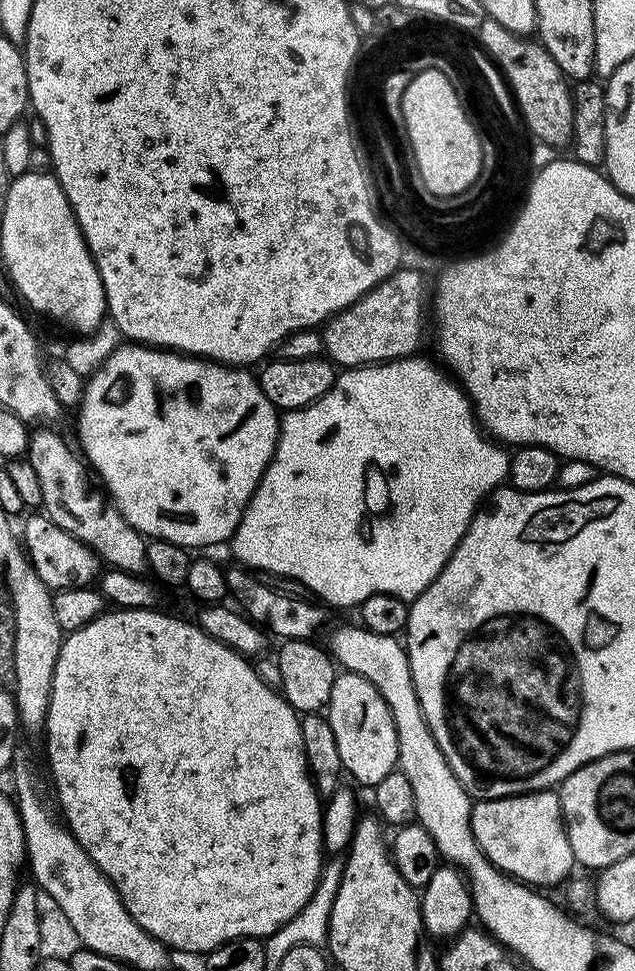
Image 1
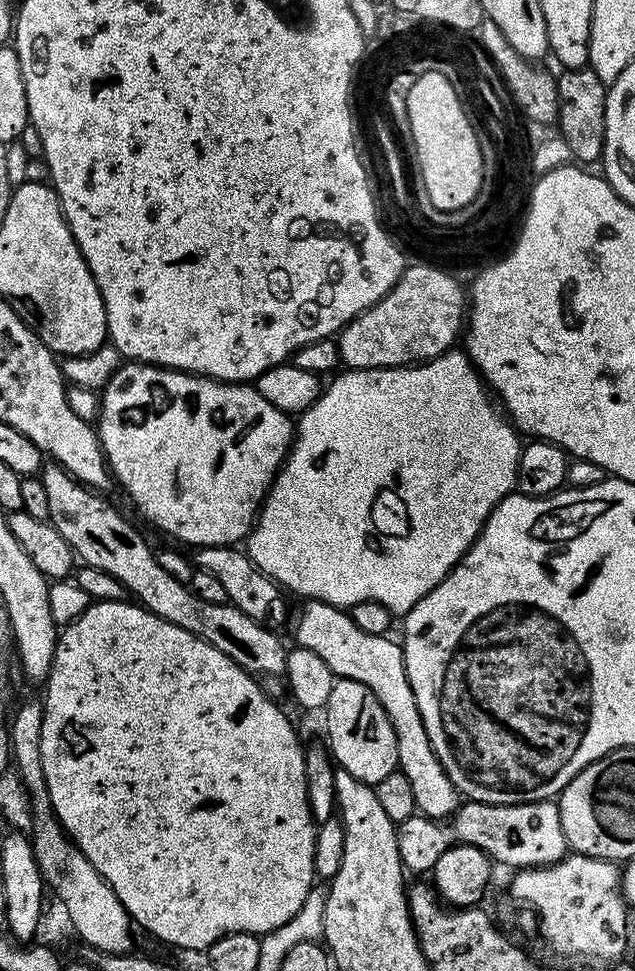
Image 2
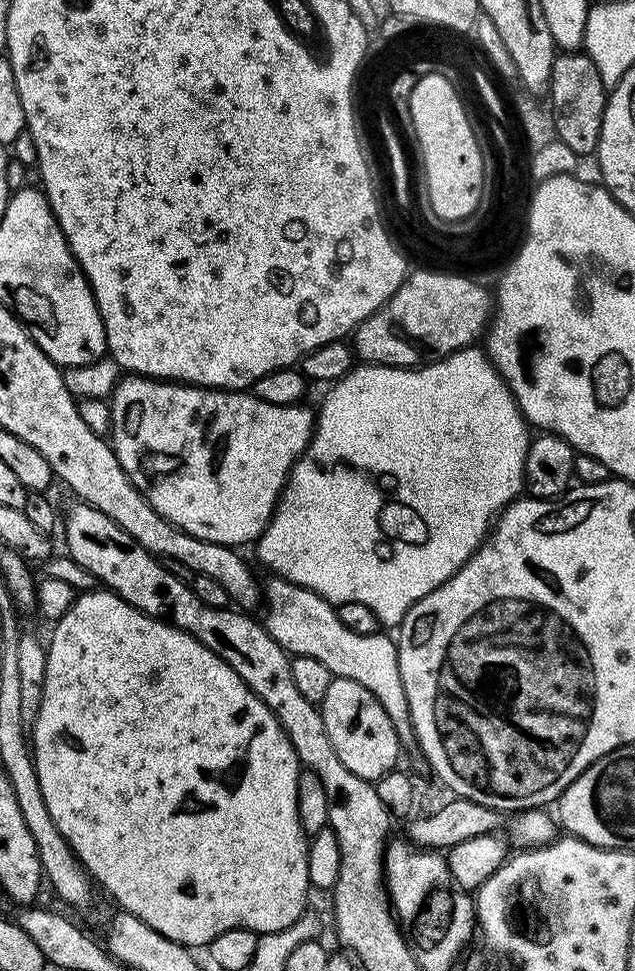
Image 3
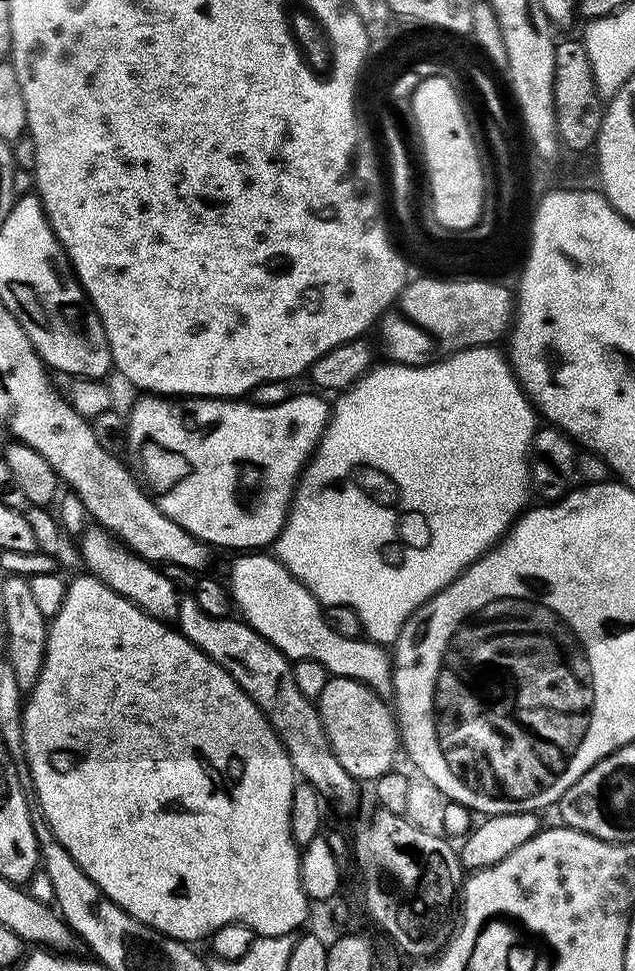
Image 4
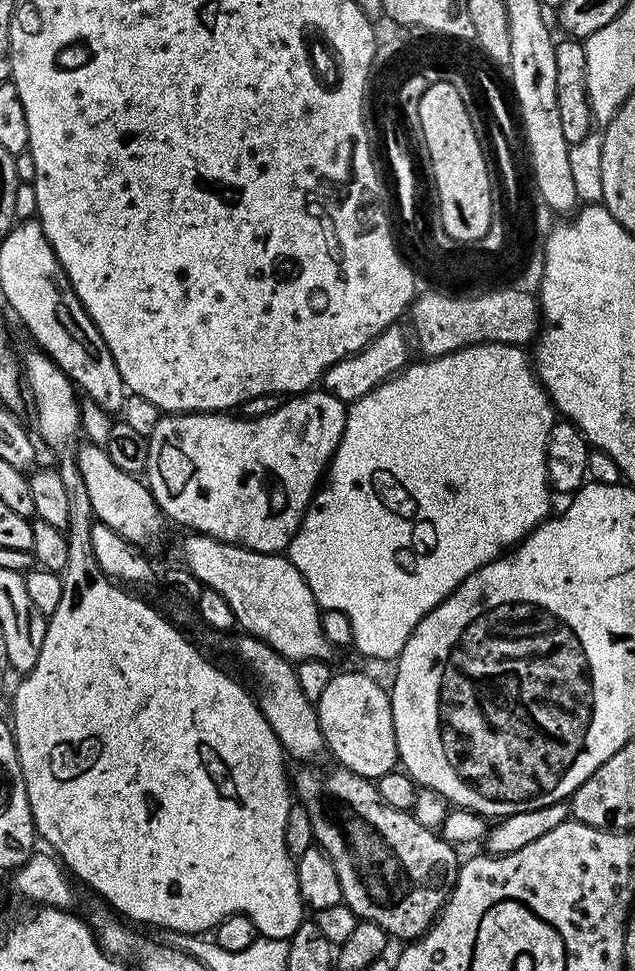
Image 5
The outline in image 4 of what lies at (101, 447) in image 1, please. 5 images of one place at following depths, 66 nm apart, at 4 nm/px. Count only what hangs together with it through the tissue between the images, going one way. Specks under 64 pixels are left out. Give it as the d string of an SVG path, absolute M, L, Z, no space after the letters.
M144 394L132 404L132 409L127 409L126 419L128 422L128 447L127 455L132 455L136 459L136 464L140 467L138 471L139 479L143 487L147 489L156 505L182 530L186 530L197 540L209 545L217 544L220 548L240 548L236 550L264 550L275 545L278 534L282 526L288 520L288 510L292 506L292 496L296 493L296 486L300 482L300 477L304 474L304 469L308 467L308 461L316 452L316 447L320 445L320 439L324 436L324 431L328 428L330 417L329 401L324 401L320 396L296 396L289 395L286 402L278 402L278 406L262 406L245 402L240 398L229 398L226 400L213 400L211 398L169 398L167 396L157 396L155 394Z

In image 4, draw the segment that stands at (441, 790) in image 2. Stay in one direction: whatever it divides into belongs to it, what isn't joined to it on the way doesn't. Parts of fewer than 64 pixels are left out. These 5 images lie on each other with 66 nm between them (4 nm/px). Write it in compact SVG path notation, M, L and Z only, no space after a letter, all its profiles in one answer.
M252 550L237 556L240 557L228 568L226 583L232 593L233 605L238 609L244 623L262 634L262 638L270 641L283 656L293 662L322 662L322 666L326 666L332 676L348 676L385 698L393 695L394 664L381 645L373 644L367 638L342 638L342 634L338 634L328 625L325 609L312 591L295 580L290 570L286 570L286 566L275 555Z

